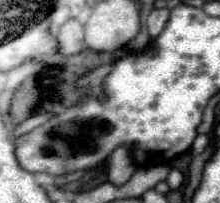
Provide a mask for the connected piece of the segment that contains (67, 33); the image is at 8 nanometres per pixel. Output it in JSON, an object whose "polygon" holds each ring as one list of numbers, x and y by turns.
{"polygon":[[69,21,59,35,59,51,63,55,75,55,85,49,83,43,83,25,79,21]]}

